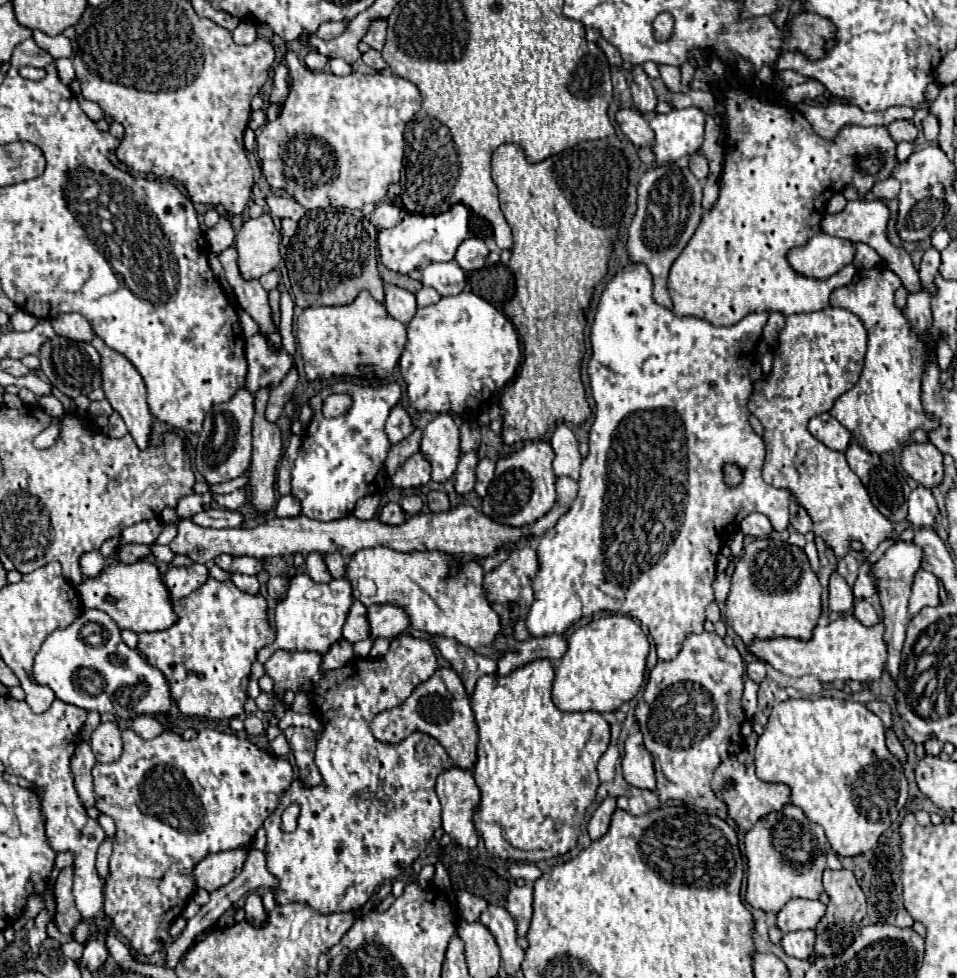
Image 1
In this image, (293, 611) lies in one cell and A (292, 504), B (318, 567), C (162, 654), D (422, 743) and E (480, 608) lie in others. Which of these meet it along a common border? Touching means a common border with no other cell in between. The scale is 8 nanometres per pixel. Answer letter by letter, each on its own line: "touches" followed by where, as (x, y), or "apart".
A: apart
B: touches (316, 581)
C: touches (267, 644)
D: touches (291, 651)
E: touches (351, 587)

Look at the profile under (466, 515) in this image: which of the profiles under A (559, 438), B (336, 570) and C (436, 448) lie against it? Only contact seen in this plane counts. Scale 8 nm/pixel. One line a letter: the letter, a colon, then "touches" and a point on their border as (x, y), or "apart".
A: touches (567, 476)
B: touches (336, 552)
C: apart

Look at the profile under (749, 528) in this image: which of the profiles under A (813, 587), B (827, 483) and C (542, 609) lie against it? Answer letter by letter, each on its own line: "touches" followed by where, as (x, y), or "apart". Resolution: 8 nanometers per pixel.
A: touches (762, 538)
B: apart
C: touches (762, 514)

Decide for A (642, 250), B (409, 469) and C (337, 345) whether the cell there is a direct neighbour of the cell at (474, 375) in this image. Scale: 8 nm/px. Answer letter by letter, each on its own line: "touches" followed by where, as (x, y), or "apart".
A: apart
B: apart
C: touches (404, 345)

